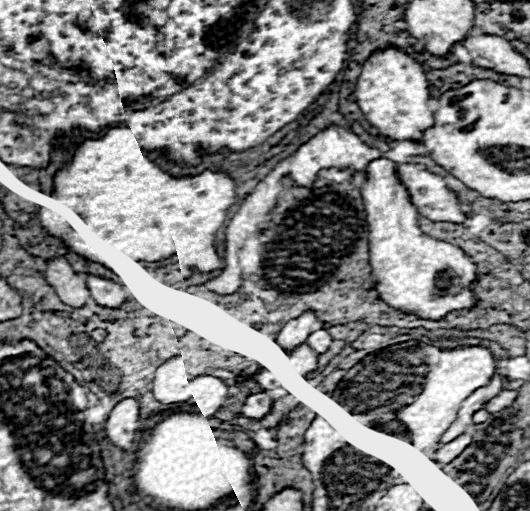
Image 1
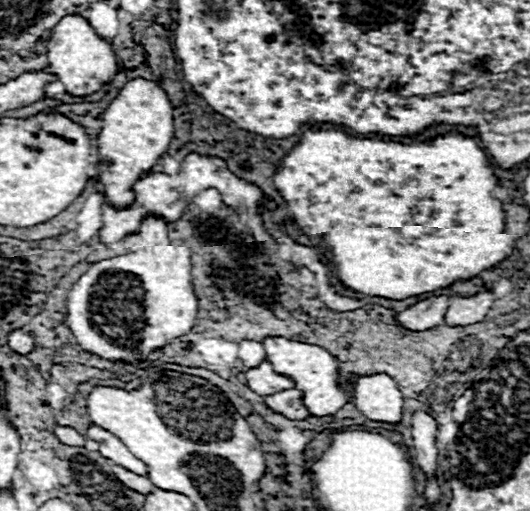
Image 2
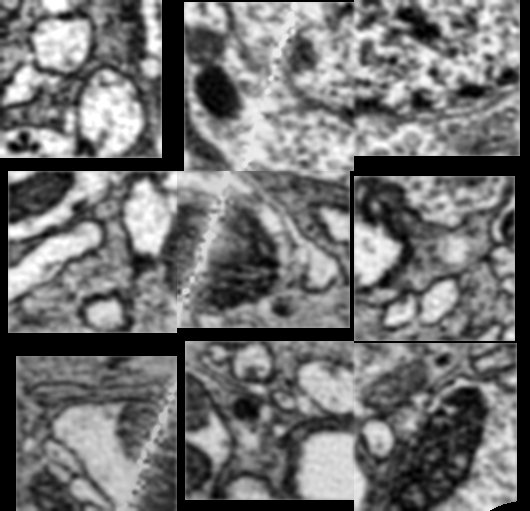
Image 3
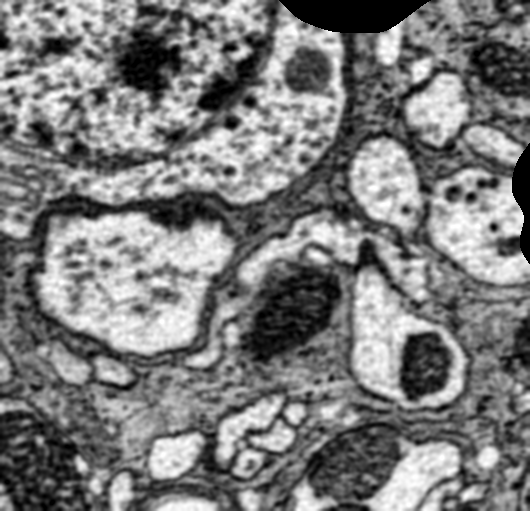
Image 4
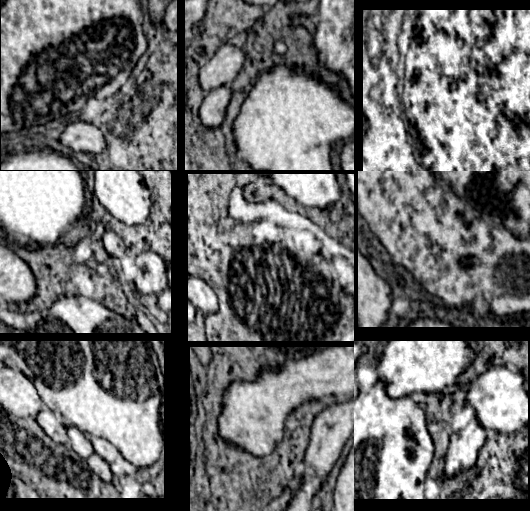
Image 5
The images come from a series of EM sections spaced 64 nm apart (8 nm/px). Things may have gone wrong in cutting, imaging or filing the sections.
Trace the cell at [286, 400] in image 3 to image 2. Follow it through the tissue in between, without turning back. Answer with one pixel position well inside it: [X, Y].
[289, 403]

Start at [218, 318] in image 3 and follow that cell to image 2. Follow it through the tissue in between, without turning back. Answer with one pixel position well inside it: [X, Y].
[315, 371]

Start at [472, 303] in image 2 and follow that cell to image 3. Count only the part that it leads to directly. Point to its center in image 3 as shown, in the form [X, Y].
[438, 302]

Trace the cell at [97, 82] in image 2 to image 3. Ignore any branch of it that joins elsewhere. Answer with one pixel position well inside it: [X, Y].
[61, 45]

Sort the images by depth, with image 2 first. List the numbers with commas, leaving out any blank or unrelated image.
2, 4, 1, 5, 3

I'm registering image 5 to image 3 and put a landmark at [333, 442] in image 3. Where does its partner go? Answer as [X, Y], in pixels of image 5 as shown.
[70, 196]

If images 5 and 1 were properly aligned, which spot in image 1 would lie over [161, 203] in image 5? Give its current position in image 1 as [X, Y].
[207, 360]

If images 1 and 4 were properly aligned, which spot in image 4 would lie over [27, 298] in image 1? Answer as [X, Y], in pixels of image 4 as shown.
[22, 368]

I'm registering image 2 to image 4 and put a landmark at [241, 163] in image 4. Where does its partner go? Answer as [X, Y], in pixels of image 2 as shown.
[282, 100]

